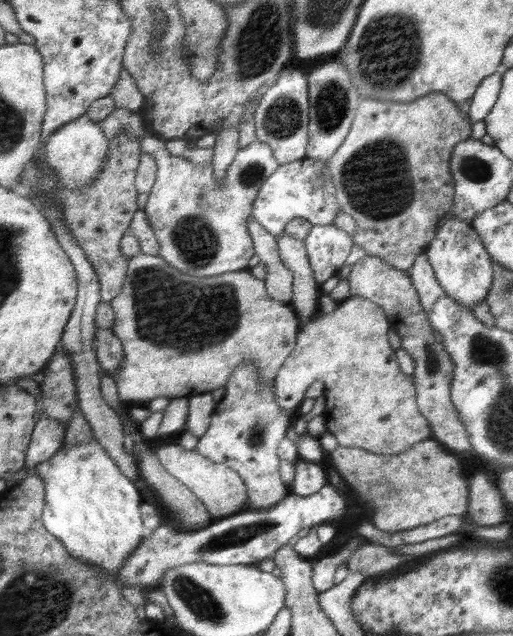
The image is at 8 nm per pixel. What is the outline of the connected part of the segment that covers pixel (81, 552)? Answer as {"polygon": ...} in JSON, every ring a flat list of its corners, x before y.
{"polygon":[[94,439,86,443,66,444,61,452,38,464,36,471,45,482,45,506,41,519,46,531,56,535,74,558,95,564,103,572,112,572,116,578,122,563,145,541,148,532,141,517,143,497,136,484,121,471,105,447]]}

